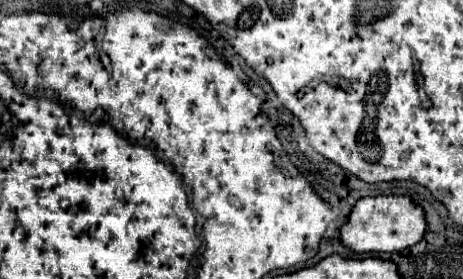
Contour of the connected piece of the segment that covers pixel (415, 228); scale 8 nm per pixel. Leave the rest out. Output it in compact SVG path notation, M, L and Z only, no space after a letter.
M376 196L356 202L346 222L340 226L340 242L356 254L364 252L400 252L418 240L426 232L424 210L416 206L410 196Z

